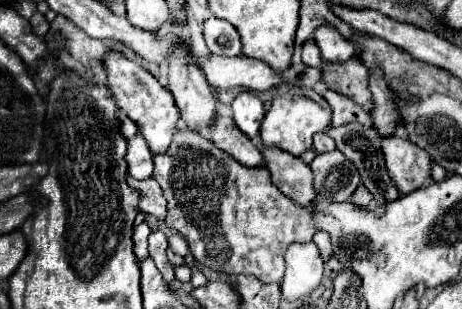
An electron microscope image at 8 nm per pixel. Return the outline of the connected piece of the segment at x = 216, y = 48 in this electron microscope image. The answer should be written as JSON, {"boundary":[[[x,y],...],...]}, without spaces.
{"boundary":[[[211,16],[205,22],[203,36],[213,54],[221,54],[221,56],[239,56],[241,54],[241,38],[239,38],[235,26],[229,24],[227,20],[219,20],[219,18]]]}

